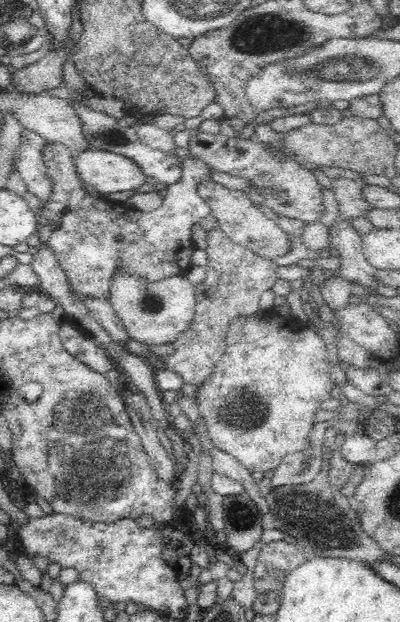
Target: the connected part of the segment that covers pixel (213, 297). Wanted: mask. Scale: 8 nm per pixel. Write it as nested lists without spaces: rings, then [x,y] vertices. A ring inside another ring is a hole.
[[[220,229],[206,231],[208,262],[206,264],[206,277],[196,286],[197,304],[195,305],[195,317],[191,325],[180,338],[172,343],[175,351],[171,355],[159,357],[165,364],[164,369],[179,373],[185,385],[199,387],[212,375],[216,364],[222,359],[226,351],[226,336],[231,323],[242,316],[253,316],[260,312],[260,299],[265,291],[271,289],[277,281],[277,269],[279,266],[266,255],[256,254],[253,250],[231,241]]]

